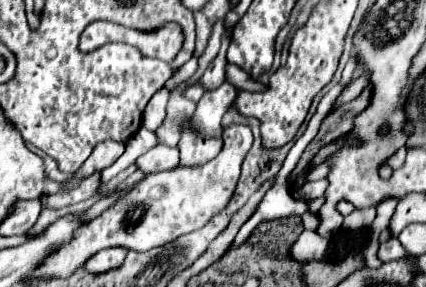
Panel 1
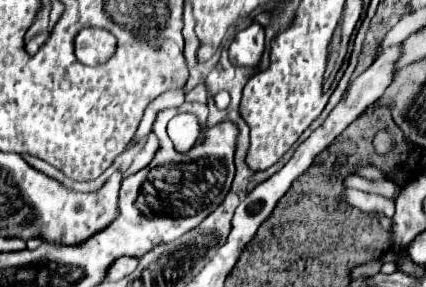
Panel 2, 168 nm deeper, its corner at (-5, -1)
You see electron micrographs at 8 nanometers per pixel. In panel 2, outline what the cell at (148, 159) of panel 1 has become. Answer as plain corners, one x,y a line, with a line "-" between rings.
178,113
170,123
168,123
168,135
176,147
176,151
186,153
192,149
194,141
198,139
198,123
196,117
190,113

